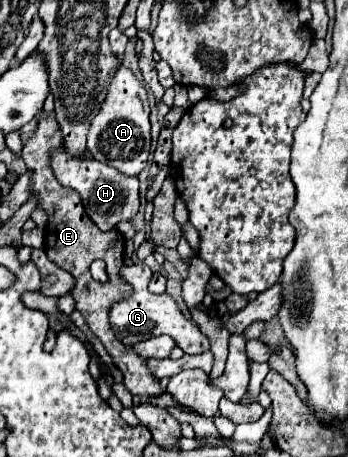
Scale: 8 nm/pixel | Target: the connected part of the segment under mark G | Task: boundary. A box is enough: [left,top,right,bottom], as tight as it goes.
[109,263,209,353]

